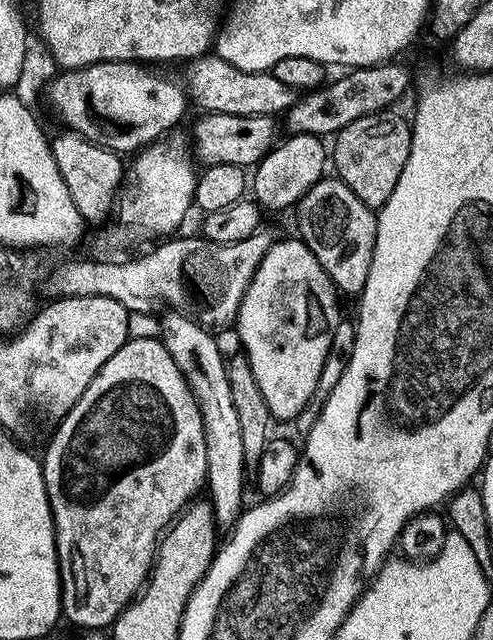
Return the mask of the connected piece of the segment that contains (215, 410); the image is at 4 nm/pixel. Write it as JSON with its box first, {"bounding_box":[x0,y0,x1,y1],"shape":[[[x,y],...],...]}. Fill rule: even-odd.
{"bounding_box":[159,310,246,529],"shape":[[[168,310],[159,317],[159,339],[164,341],[174,366],[182,370],[190,390],[194,394],[197,406],[202,414],[202,426],[206,434],[206,462],[208,479],[206,490],[209,491],[210,503],[216,515],[217,525],[221,529],[231,529],[240,519],[240,513],[246,507],[244,501],[244,455],[242,454],[242,433],[238,414],[234,410],[234,397],[230,395],[230,378],[225,353],[220,353],[220,344],[211,336],[207,327],[203,328],[196,320],[191,320],[180,310]]]}

